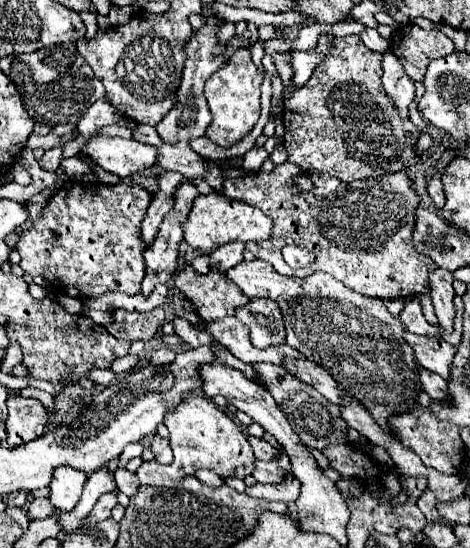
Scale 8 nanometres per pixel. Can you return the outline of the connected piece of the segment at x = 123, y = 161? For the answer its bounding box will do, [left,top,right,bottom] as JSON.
[81,136,157,178]

